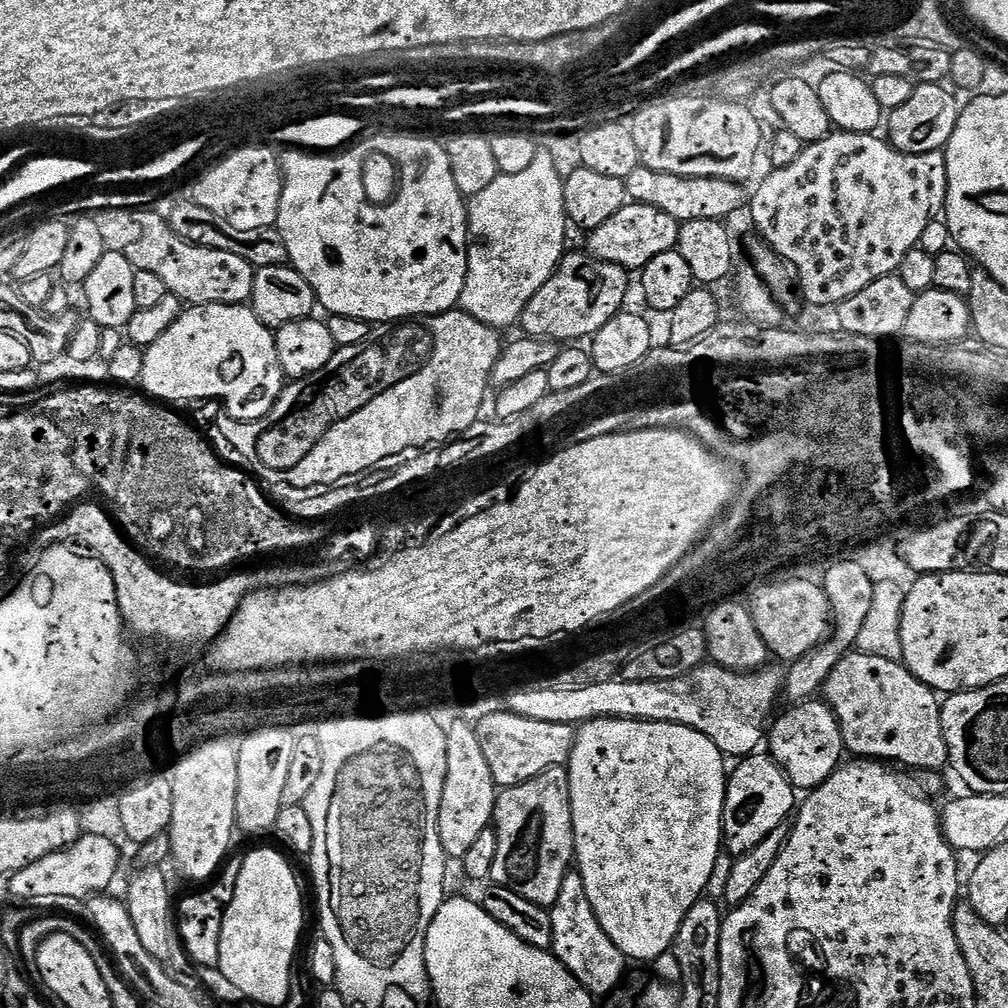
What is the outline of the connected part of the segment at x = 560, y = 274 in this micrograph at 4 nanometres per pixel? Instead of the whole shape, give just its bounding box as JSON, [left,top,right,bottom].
[519,251,628,342]

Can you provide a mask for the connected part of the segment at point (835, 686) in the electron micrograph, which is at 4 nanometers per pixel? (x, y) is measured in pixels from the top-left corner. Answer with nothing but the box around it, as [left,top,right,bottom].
[822,650,948,773]

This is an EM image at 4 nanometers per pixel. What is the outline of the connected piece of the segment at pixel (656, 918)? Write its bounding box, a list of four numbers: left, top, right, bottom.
[566,718,728,962]

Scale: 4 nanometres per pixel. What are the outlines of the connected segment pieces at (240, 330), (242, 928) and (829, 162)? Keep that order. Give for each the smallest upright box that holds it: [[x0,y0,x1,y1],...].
[[138,304,286,420],[219,848,304,1004],[750,130,948,308]]

